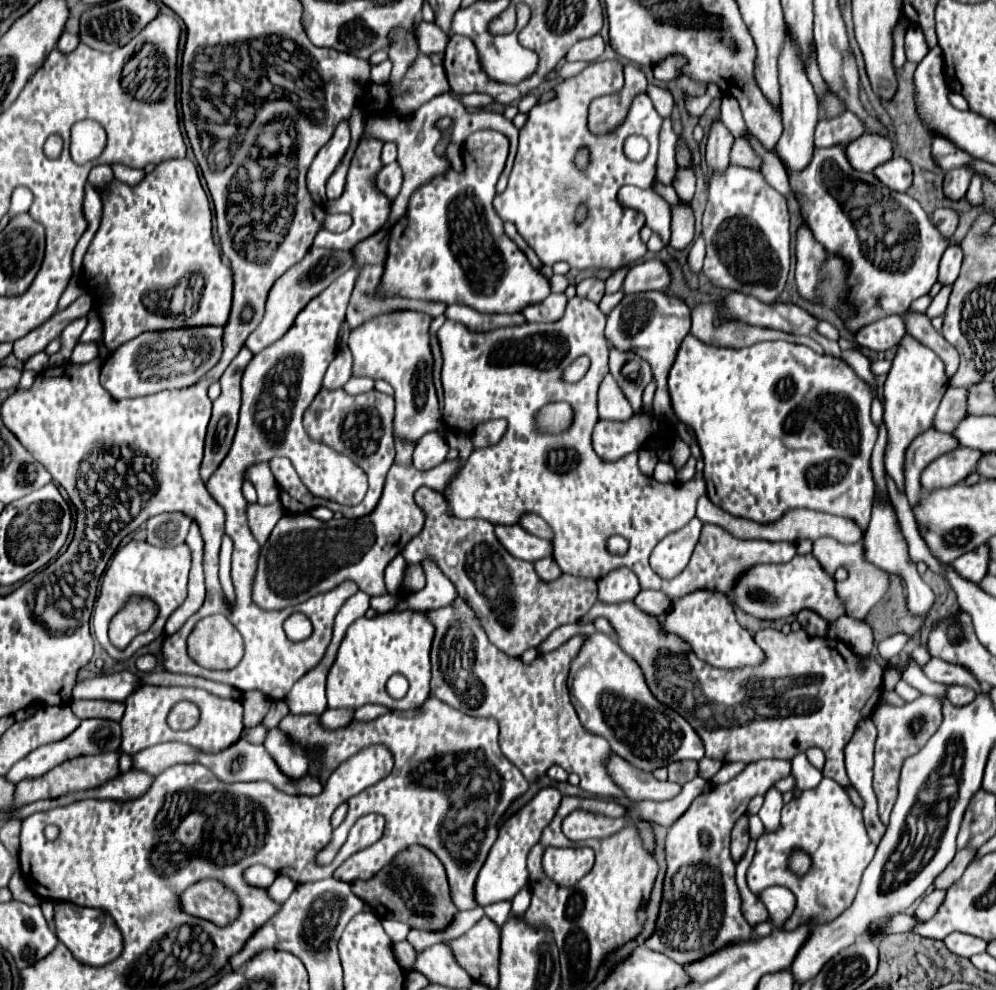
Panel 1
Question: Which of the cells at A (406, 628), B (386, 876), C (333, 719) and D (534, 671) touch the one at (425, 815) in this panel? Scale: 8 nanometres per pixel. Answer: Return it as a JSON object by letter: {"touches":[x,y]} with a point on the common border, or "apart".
{"A":{"touches":[413,709]},"B":{"touches":[429,850]},"C":{"touches":[332,727]},"D":{"touches":[498,732]}}

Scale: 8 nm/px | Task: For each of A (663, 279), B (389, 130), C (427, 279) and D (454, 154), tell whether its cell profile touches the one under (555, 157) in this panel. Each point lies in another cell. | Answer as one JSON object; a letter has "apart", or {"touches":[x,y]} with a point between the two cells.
{"A":{"touches":[635,262]},"B":{"touches":[513,164]},"C":{"touches":[495,209]},"D":"apart"}

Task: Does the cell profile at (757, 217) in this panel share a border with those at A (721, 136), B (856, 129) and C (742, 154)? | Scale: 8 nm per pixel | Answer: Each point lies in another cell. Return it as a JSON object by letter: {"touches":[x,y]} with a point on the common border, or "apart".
{"A":{"touches":[720,172]},"B":"apart","C":{"touches":[745,167]}}

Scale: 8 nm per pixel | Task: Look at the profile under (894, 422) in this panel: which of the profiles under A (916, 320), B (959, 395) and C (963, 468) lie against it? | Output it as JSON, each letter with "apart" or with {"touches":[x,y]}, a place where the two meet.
{"A":{"touches":[931,350]},"B":{"touches":[938,406]},"C":"apart"}

